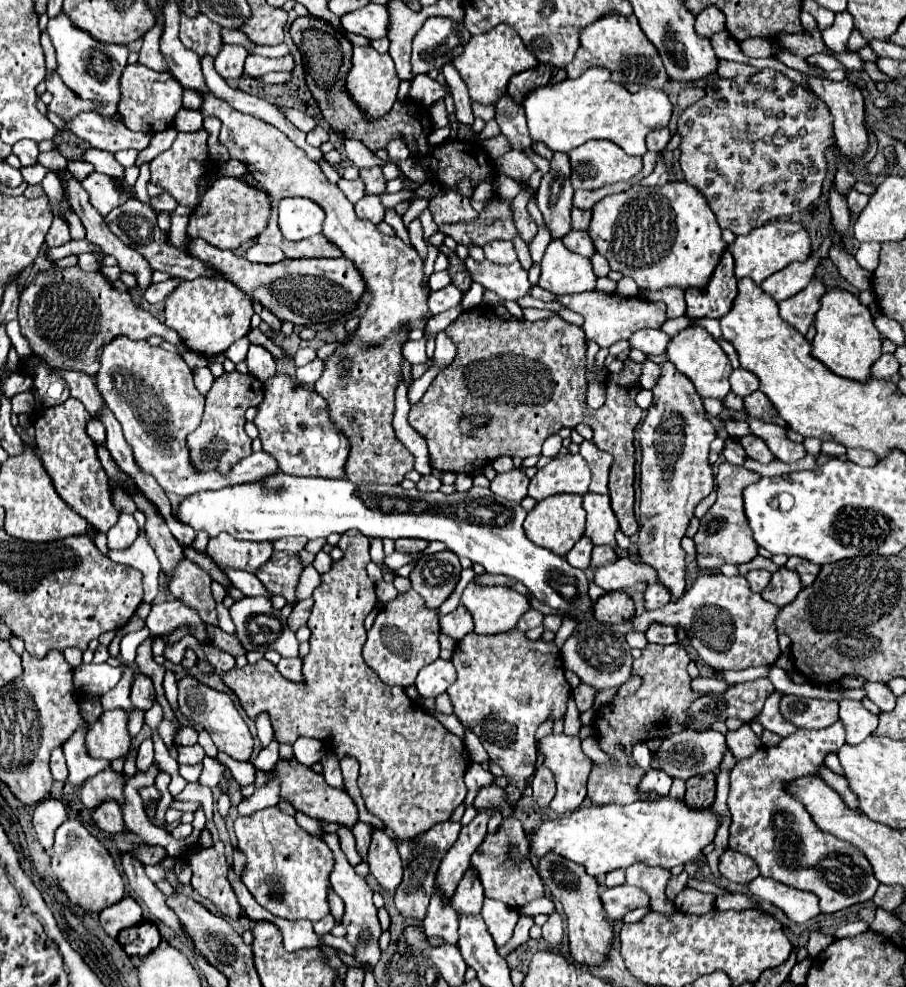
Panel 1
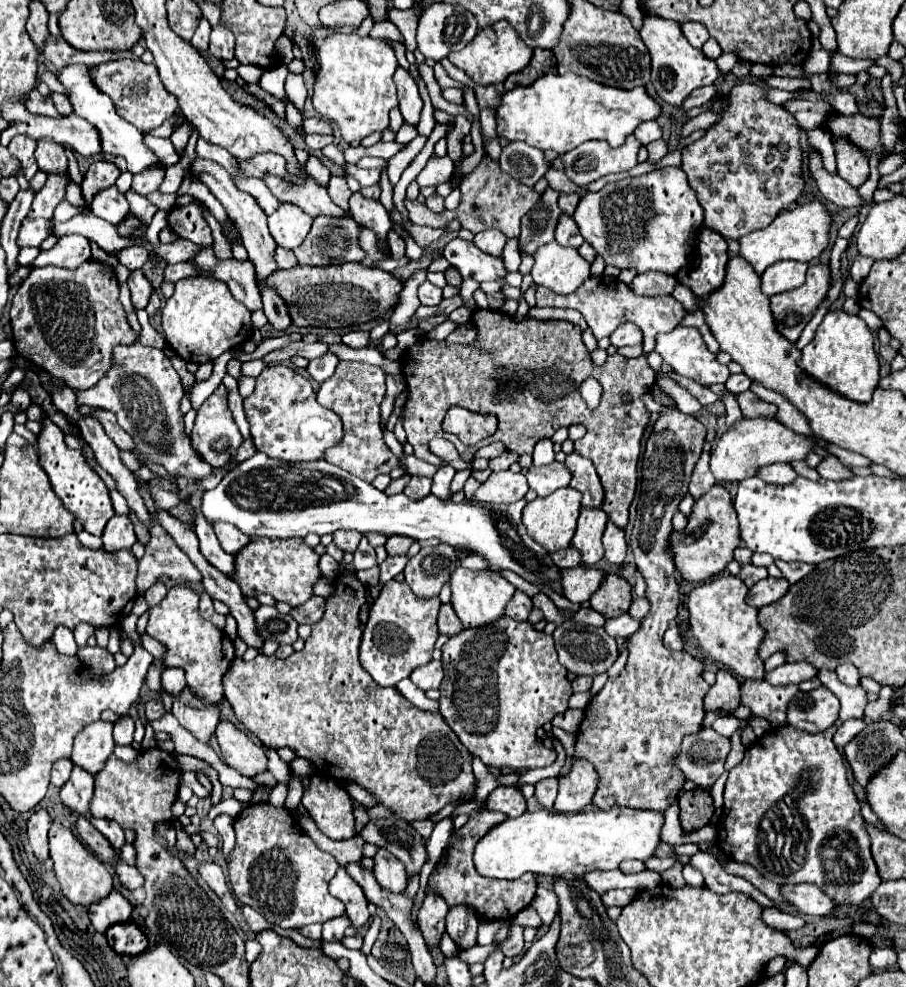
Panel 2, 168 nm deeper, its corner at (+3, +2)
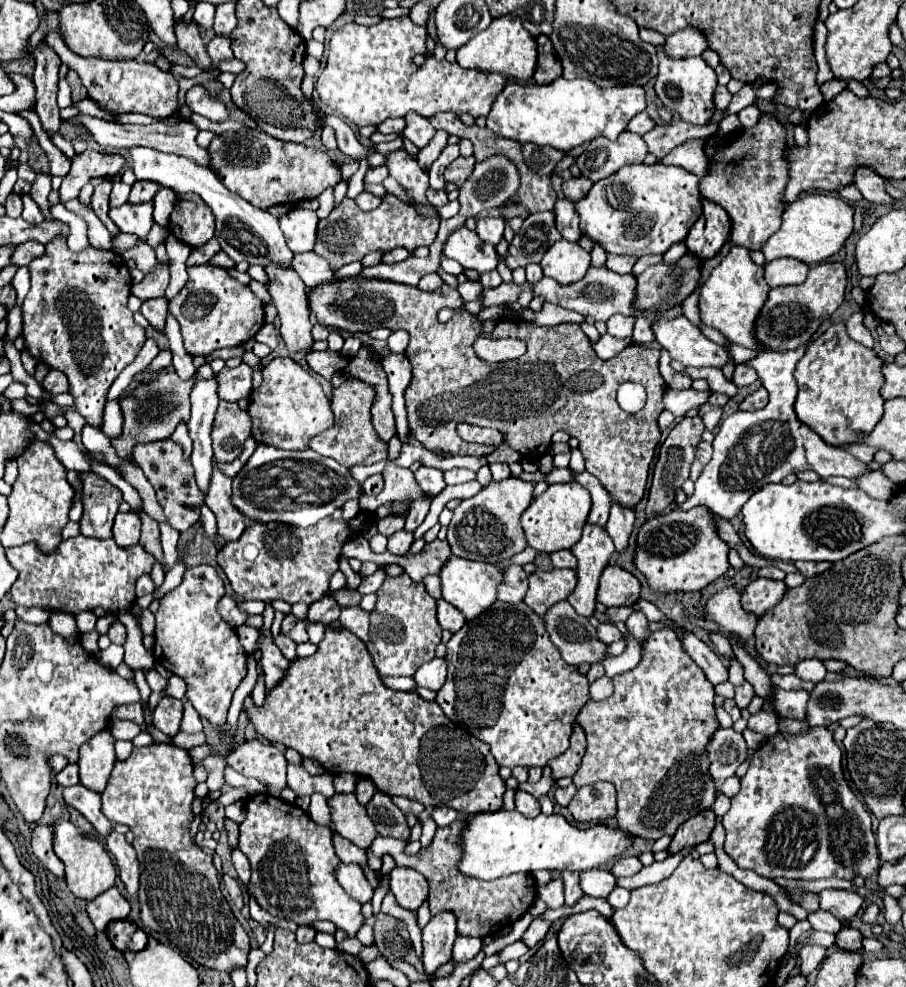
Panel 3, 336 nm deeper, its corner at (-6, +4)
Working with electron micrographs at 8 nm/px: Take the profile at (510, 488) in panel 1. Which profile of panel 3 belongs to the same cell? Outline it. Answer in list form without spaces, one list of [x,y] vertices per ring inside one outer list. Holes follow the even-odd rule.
[[[508,477],[500,483],[492,481],[478,495],[464,499],[454,509],[454,517],[448,525],[448,543],[452,555],[496,565],[502,559],[510,559],[516,553],[524,551],[526,537],[520,527],[520,515],[528,509],[532,501],[532,491],[532,483]]]

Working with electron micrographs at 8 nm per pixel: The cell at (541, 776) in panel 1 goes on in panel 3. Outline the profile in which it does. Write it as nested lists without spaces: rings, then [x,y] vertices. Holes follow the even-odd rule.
[[[570,785],[570,787],[566,787],[566,789],[562,789],[562,787],[558,787],[556,789],[556,803],[558,805],[562,805],[562,807],[566,807],[570,801],[572,801],[572,797],[576,795],[576,791],[578,791],[578,787],[576,785]]]

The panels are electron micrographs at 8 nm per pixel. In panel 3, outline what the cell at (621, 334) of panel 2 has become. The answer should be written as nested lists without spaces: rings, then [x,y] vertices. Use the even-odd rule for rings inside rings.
[[[614,315],[606,321],[606,327],[608,327],[608,333],[612,337],[618,337],[618,339],[624,339],[624,337],[632,337],[632,329],[634,329],[634,317],[626,317],[626,315]]]

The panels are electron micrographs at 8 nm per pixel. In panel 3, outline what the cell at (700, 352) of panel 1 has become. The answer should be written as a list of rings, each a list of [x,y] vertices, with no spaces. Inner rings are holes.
[[[684,315],[676,319],[658,319],[652,323],[656,341],[670,353],[672,359],[684,367],[718,367],[728,361],[724,347],[712,343],[698,327],[694,327]]]

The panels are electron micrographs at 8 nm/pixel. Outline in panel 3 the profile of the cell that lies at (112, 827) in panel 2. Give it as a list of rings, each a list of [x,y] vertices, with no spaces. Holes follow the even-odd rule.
[[[112,831],[110,837],[106,837],[106,849],[114,857],[114,863],[118,867],[118,877],[122,879],[126,891],[130,895],[136,895],[138,891],[138,879],[140,879],[140,865],[134,853],[134,847],[124,839],[124,835]]]

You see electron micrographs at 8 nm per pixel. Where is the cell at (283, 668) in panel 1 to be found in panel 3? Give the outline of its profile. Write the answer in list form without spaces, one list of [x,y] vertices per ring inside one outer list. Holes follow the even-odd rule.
[[[280,633],[278,637],[274,637],[274,643],[276,643],[276,647],[278,647],[290,661],[296,657],[296,643],[294,643],[290,637],[286,637],[284,633]]]

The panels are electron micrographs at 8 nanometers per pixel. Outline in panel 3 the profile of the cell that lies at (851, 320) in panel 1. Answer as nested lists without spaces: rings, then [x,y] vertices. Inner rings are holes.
[[[842,323],[832,325],[814,343],[808,345],[804,357],[794,369],[798,383],[796,415],[814,433],[818,433],[828,445],[842,447],[858,443],[868,435],[884,415],[884,401],[880,389],[884,375],[880,371],[882,359],[872,349],[852,341]]]

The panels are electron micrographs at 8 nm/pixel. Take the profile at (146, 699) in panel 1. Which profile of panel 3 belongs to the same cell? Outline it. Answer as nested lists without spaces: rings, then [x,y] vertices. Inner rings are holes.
[[[164,697],[156,709],[154,709],[154,725],[174,737],[178,731],[180,731],[180,721],[182,721],[182,713],[184,713],[184,705],[182,701],[178,699],[172,699],[172,697]]]

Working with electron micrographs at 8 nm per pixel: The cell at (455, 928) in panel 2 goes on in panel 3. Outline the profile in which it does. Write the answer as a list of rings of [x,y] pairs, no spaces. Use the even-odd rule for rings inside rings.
[[[458,937],[454,943],[454,953],[452,953],[452,961],[456,963],[464,963],[474,959],[482,949],[482,941],[480,939],[470,939],[470,937]]]

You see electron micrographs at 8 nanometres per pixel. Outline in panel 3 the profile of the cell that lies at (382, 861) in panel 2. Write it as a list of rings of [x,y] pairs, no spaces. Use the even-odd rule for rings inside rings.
[[[394,867],[390,873],[390,891],[400,907],[416,911],[428,899],[428,881],[414,869]]]

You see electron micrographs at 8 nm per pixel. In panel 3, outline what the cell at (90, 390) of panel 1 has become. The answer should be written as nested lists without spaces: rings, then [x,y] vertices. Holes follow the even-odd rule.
[[[172,439],[156,441],[152,445],[136,445],[134,447],[134,463],[144,471],[146,479],[152,483],[156,491],[156,499],[166,515],[166,521],[180,533],[190,529],[200,519],[200,507],[204,503],[204,493],[196,485],[194,467],[188,459],[184,459],[184,451]]]

